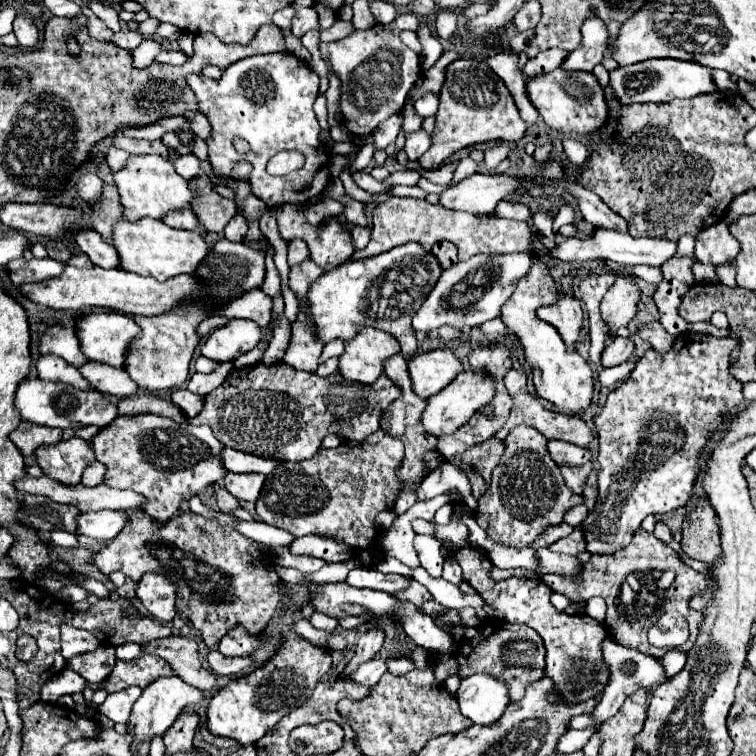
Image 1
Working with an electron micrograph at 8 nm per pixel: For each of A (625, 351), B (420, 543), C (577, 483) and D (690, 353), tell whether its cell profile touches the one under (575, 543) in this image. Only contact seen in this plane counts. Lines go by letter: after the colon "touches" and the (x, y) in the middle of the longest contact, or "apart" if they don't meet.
A: apart
B: apart
C: apart
D: touches (584, 537)

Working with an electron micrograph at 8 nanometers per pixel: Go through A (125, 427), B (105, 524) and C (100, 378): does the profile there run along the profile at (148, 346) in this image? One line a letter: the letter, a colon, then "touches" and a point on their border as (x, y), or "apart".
A: apart
B: apart
C: touches (131, 378)

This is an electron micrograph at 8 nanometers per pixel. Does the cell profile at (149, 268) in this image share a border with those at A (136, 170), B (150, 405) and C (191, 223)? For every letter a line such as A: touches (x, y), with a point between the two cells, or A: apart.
A: touches (143, 218)
B: apart
C: touches (178, 227)

